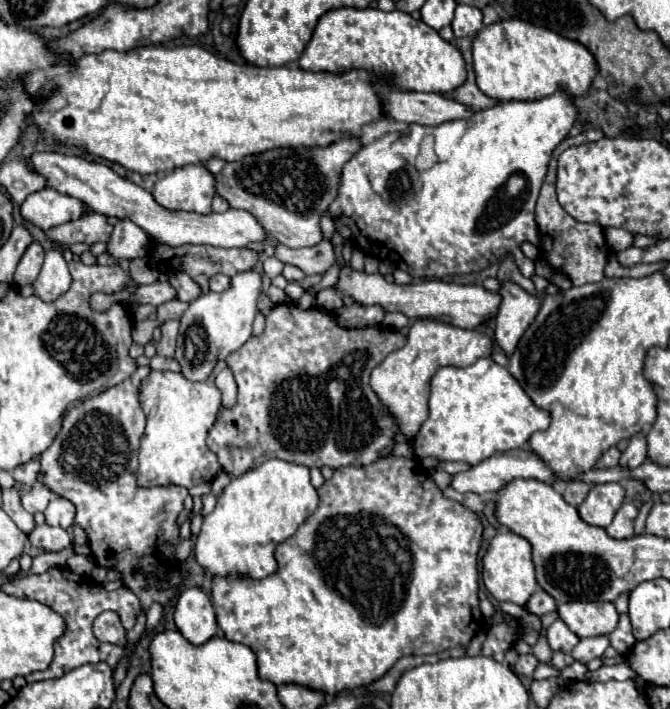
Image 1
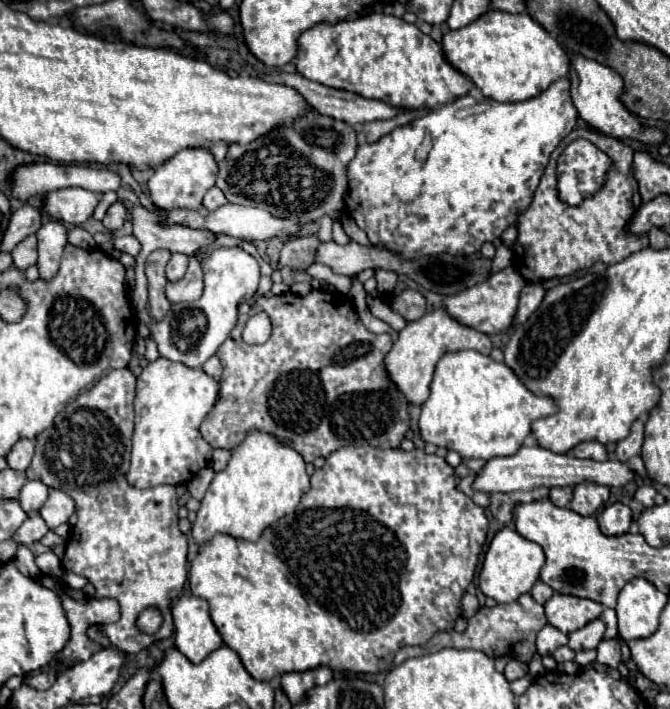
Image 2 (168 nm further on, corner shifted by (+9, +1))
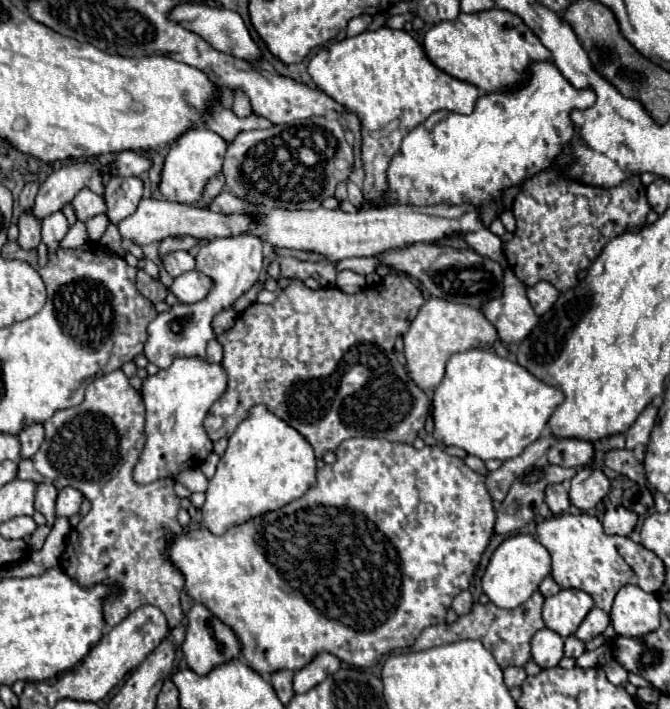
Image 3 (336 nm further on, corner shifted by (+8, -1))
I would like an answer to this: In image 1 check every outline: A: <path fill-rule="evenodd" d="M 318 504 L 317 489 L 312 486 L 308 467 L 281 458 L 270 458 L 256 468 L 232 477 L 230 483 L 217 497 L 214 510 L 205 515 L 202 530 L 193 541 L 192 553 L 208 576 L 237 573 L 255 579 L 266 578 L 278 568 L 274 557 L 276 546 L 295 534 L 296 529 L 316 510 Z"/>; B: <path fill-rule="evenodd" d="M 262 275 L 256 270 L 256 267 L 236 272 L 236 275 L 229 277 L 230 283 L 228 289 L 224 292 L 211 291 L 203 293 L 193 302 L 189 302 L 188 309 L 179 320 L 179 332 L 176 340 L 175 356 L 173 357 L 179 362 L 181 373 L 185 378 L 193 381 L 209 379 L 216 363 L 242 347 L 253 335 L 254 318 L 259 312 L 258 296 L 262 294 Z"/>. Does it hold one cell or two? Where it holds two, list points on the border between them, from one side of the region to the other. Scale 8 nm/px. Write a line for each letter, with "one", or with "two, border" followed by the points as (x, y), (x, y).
A: one
B: one

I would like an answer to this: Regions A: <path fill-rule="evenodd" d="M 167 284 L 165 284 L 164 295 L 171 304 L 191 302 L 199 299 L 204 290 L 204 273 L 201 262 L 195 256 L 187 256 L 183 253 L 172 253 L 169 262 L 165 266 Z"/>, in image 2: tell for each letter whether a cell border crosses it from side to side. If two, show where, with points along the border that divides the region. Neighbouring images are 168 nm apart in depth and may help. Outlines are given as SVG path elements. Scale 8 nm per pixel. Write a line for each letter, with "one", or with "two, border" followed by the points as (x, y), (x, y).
A: two, border (190, 256), (183, 276), (178, 281), (167, 282)

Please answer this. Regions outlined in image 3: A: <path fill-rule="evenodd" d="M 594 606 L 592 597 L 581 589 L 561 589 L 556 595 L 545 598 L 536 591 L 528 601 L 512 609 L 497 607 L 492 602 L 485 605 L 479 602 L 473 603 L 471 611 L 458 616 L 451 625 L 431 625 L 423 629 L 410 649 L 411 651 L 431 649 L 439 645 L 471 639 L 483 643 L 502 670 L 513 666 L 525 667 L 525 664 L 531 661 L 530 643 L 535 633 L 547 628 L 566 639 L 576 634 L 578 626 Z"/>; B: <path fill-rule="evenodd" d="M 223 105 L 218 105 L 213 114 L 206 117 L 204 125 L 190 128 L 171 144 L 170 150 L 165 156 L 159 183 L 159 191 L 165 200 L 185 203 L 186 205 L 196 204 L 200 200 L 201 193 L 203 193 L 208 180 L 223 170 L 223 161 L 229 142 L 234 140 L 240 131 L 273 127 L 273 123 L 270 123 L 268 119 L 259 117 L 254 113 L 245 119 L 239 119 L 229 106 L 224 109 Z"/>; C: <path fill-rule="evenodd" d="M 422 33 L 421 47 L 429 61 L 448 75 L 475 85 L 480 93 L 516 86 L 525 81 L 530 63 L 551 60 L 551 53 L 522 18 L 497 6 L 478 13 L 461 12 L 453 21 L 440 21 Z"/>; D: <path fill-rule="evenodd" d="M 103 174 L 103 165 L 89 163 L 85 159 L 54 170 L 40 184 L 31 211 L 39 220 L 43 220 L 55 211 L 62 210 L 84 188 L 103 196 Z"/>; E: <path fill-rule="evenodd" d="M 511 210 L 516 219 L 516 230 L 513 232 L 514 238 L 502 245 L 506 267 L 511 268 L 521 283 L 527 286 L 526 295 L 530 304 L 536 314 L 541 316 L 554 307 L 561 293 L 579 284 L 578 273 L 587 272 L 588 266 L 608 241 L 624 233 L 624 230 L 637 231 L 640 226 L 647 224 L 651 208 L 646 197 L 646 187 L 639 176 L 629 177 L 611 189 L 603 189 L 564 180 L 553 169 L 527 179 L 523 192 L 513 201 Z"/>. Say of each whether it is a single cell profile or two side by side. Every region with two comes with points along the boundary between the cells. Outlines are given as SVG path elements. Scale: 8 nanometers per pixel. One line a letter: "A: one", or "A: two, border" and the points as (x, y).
A: two, border (544, 598), (541, 606), (541, 619), (545, 627)
B: two, border (204, 125), (217, 132), (228, 142)
C: one
D: one
E: two, border (527, 287), (539, 280), (547, 280), (561, 292)

